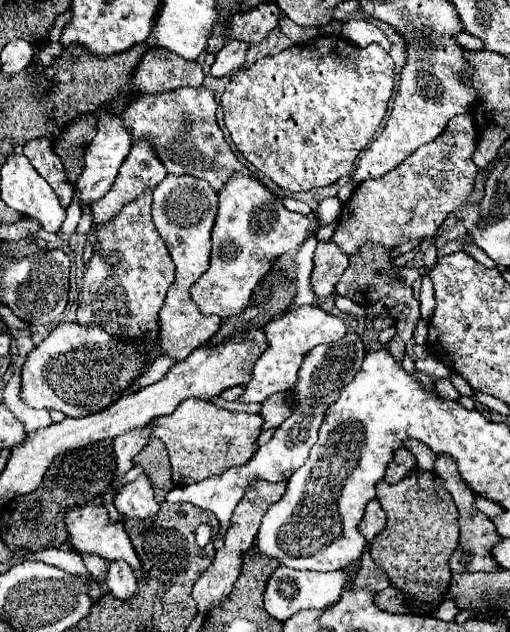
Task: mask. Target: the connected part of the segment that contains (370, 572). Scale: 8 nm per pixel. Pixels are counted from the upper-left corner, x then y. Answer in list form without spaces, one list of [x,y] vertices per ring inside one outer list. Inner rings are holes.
[[[369,548],[365,551],[361,557],[361,569],[353,582],[353,589],[360,590],[367,587],[373,592],[382,591],[391,585],[389,578],[371,560],[371,555],[368,552]]]

